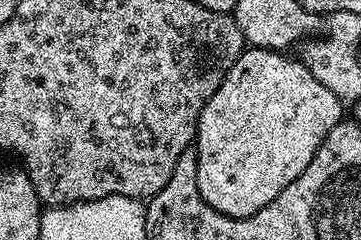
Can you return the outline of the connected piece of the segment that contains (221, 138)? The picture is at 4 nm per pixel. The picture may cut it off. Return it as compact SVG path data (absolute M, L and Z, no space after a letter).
M247 47L243 51L242 57L232 66L232 70L228 70L224 82L220 82L220 90L216 90L216 94L212 94L212 98L208 98L198 119L196 186L200 190L200 198L204 198L204 202L208 202L208 206L212 206L212 210L225 216L231 216L233 220L248 218L252 214L264 210L264 206L268 206L268 202L272 202L272 198L276 198L276 194L280 194L280 190L284 190L284 186L296 182L296 178L300 178L300 174L304 174L304 170L308 170L308 162L312 162L312 158L316 158L316 150L320 150L324 138L328 138L328 130L332 130L332 126L336 126L344 119L342 108L344 108L343 101L339 100L336 94L332 94L332 90L328 90L328 86L322 85L301 59L294 57L293 60L290 54L283 54L278 50Z

